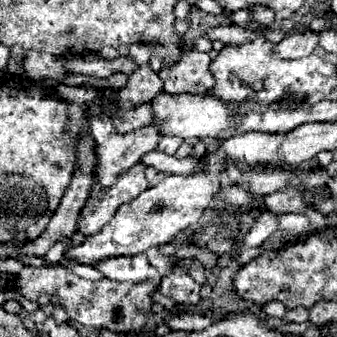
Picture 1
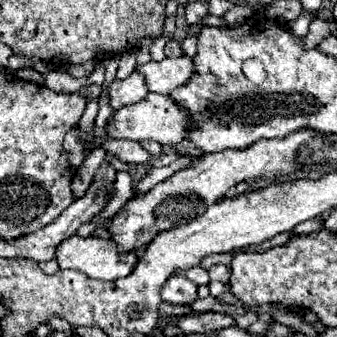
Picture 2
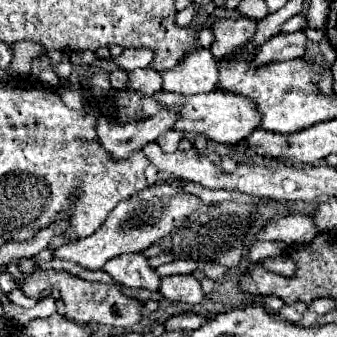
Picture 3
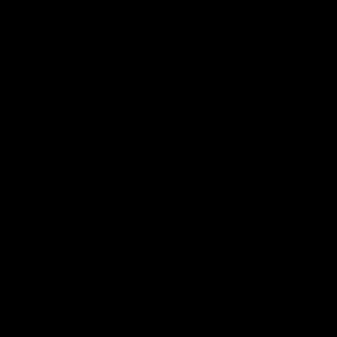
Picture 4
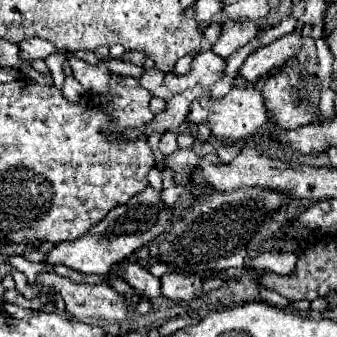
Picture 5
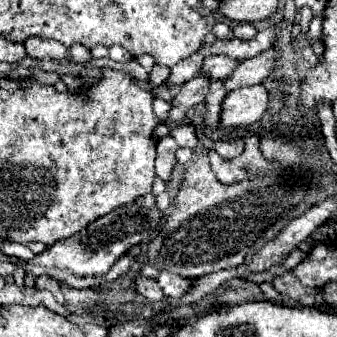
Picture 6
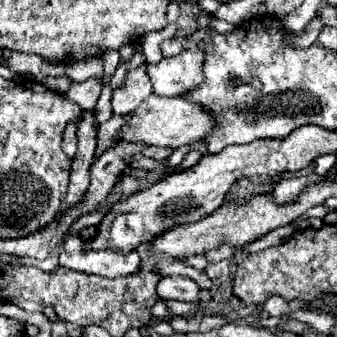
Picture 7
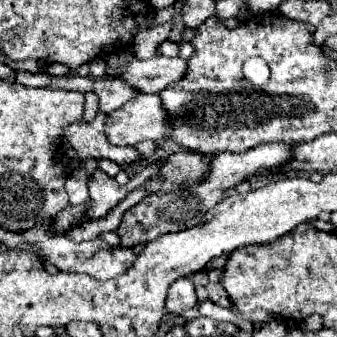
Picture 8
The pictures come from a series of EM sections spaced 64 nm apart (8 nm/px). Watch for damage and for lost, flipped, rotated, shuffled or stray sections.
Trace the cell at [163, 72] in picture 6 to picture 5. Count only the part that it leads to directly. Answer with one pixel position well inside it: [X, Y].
[151, 79]

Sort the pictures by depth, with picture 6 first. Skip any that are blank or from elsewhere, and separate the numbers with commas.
6, 5, 3, 1, 7, 2, 8

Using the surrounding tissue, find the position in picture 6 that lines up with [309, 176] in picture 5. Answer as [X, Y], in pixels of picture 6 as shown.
[309, 176]

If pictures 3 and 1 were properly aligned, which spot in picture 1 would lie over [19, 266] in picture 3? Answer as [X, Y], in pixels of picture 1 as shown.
[21, 267]

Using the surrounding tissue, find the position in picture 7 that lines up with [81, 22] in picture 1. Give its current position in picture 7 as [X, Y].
[84, 23]

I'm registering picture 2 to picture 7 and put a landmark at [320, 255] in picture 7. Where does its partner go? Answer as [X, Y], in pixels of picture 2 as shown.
[322, 260]

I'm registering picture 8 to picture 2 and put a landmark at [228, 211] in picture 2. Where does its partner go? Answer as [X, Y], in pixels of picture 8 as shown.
[229, 212]

